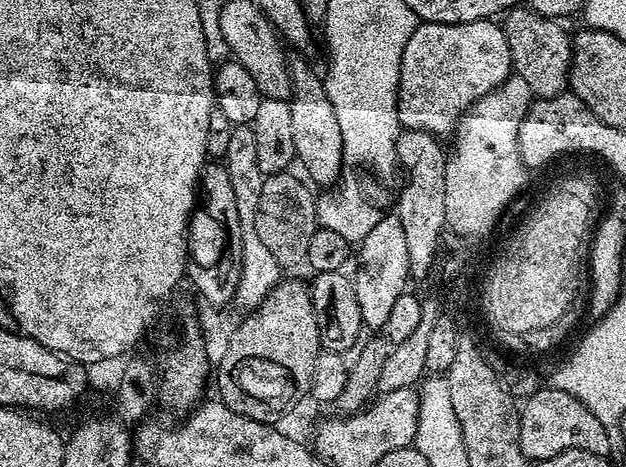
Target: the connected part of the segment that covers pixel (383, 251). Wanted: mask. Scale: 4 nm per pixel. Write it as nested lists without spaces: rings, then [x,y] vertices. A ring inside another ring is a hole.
[[[379,218],[376,226],[372,226],[372,230],[368,230],[368,234],[360,242],[356,252],[356,264],[357,260],[358,273],[353,273],[352,279],[356,290],[356,302],[360,302],[360,318],[367,329],[385,329],[391,323],[388,314],[392,311],[396,298],[400,298],[400,294],[407,291],[406,280],[411,279],[404,226],[400,226],[397,218]]]

